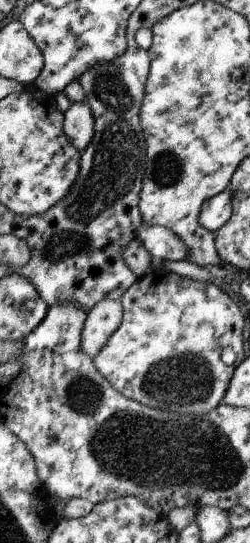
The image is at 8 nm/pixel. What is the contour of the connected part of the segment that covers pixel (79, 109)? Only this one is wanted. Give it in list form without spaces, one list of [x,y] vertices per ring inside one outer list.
[[[87,101],[71,103],[65,113],[63,130],[72,145],[83,152],[94,135],[94,116]]]

